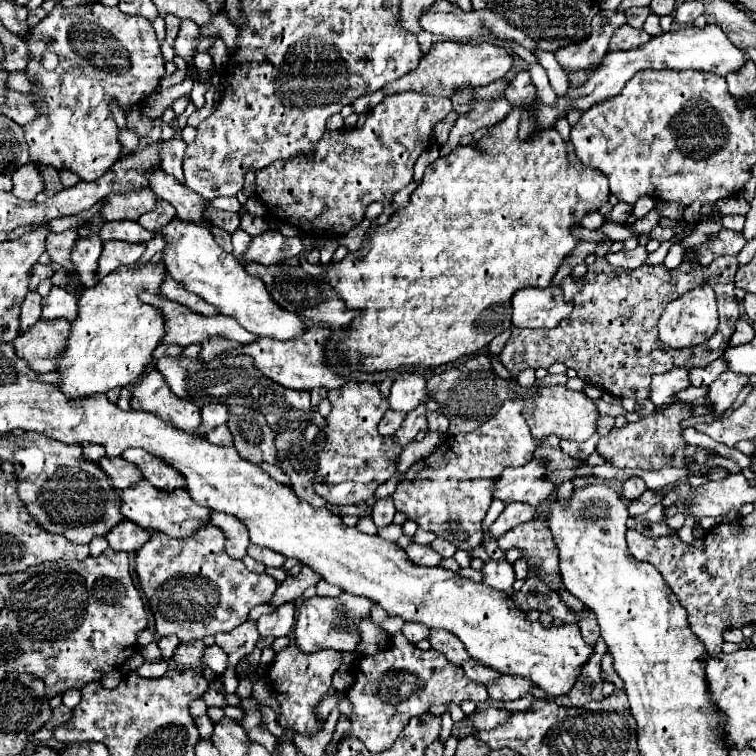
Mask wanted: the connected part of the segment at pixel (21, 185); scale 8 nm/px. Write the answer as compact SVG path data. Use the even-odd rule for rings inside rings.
M26 163L12 173L12 193L22 201L34 201L34 195L44 191L44 181L34 163Z

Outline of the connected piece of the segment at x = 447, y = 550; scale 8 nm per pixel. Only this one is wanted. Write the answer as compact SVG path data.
M434 539L434 543L430 545L440 557L452 557L456 553L456 547L452 547L452 543L448 543L446 539Z

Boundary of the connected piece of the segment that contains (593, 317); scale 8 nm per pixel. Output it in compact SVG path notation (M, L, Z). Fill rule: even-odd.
M720 257L714 259L708 267L702 267L698 263L688 263L684 261L678 269L666 269L664 265L640 265L638 269L618 269L610 265L606 259L596 259L594 265L588 265L588 271L584 275L584 281L576 281L572 275L568 275L562 283L560 289L564 291L564 299L572 303L572 313L568 319L564 319L556 329L519 329L513 328L511 335L502 352L500 353L500 363L510 371L512 377L516 377L520 371L532 367L544 367L548 369L552 363L564 363L566 367L574 369L580 379L584 379L590 385L600 387L602 391L608 391L610 395L624 399L648 399L648 385L650 377L656 373L670 371L672 367L706 367L714 359L720 359L724 349L728 347L728 339L734 333L734 323L738 319L738 303L734 295L734 275L738 269L736 257ZM700 283L708 283L716 291L716 299L726 299L726 305L720 305L720 325L716 333L712 335L710 341L696 345L696 347L686 347L686 349L674 349L668 347L666 343L660 343L658 339L658 317L660 311L664 311L666 303L670 303L674 297L684 295L692 287L700 287Z

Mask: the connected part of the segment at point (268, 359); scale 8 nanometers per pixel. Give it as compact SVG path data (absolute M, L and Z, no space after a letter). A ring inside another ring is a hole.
M308 323L308 331L300 335L298 339L288 341L276 341L276 339L256 339L254 343L242 345L238 349L226 351L224 355L250 355L254 361L254 367L268 379L280 383L288 389L298 391L310 391L314 387L326 387L326 389L338 389L344 385L344 377L338 377L332 367L324 363L324 343L328 339L330 331L322 329L316 323Z

